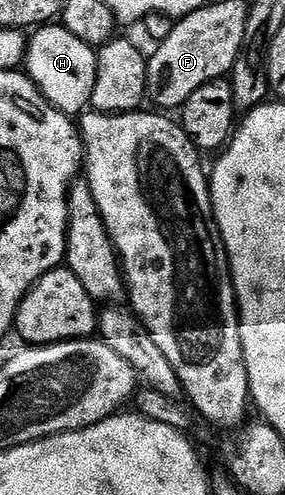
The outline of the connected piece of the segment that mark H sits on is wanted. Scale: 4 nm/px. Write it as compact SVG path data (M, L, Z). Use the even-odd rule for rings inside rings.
M48 22L36 27L30 33L27 46L27 59L25 61L26 75L31 77L32 82L41 90L41 94L57 110L61 110L72 118L88 111L93 98L93 86L97 82L97 52L89 47L81 38L69 34L69 30L59 22Z

